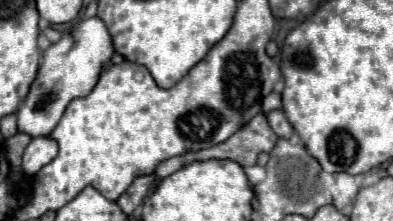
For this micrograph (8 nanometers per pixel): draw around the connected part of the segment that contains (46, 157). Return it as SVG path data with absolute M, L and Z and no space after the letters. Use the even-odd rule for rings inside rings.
M46 136L42 138L34 138L26 150L24 150L24 156L22 156L22 172L26 176L34 176L42 166L46 166L50 160L56 158L56 142L54 140L48 140Z

